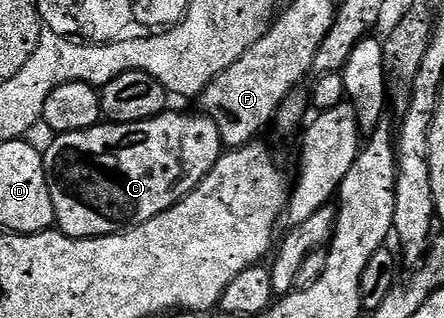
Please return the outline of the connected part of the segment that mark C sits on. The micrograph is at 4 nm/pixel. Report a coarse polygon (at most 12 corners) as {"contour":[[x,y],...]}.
{"contour":[[166,111],[56,134],[56,228],[106,237],[178,205],[223,152]]}

